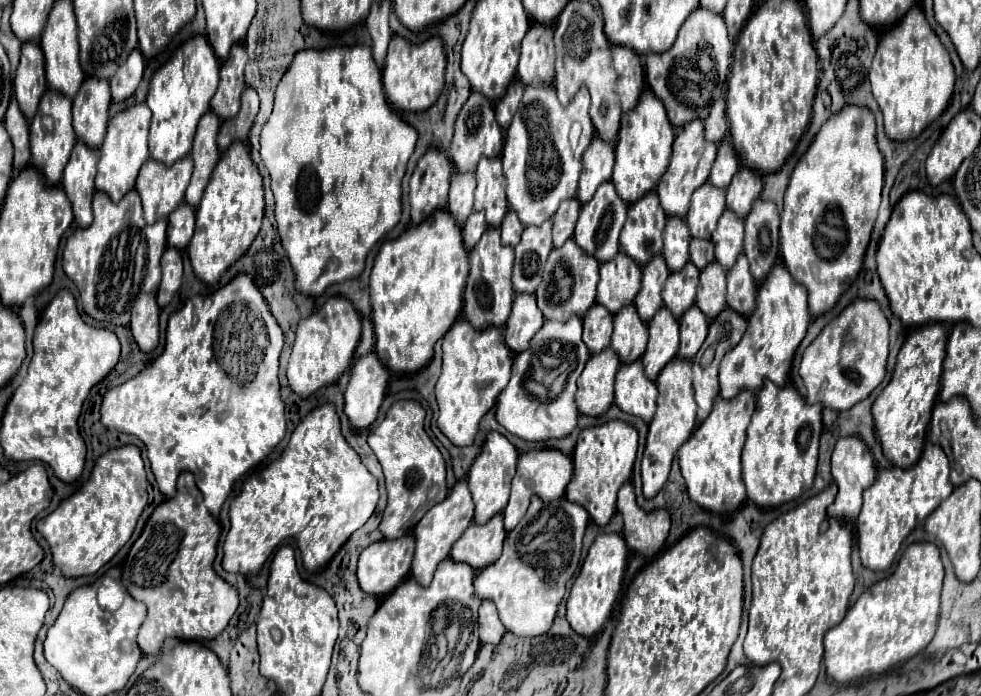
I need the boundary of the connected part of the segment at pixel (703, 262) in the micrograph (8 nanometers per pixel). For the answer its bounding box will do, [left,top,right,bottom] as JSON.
[690,239,714,271]

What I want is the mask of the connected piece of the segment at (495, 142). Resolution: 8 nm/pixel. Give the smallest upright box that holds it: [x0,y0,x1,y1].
[448,91,504,173]

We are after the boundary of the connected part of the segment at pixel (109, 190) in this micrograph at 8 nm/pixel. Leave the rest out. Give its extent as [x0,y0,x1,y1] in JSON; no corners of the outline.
[96,103,150,201]

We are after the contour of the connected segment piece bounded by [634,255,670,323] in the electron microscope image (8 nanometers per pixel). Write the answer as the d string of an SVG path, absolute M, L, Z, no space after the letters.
M656 255L648 265L642 267L642 289L634 299L634 307L644 323L648 323L654 317L654 313L664 305L662 287L668 275L670 271L662 255Z

